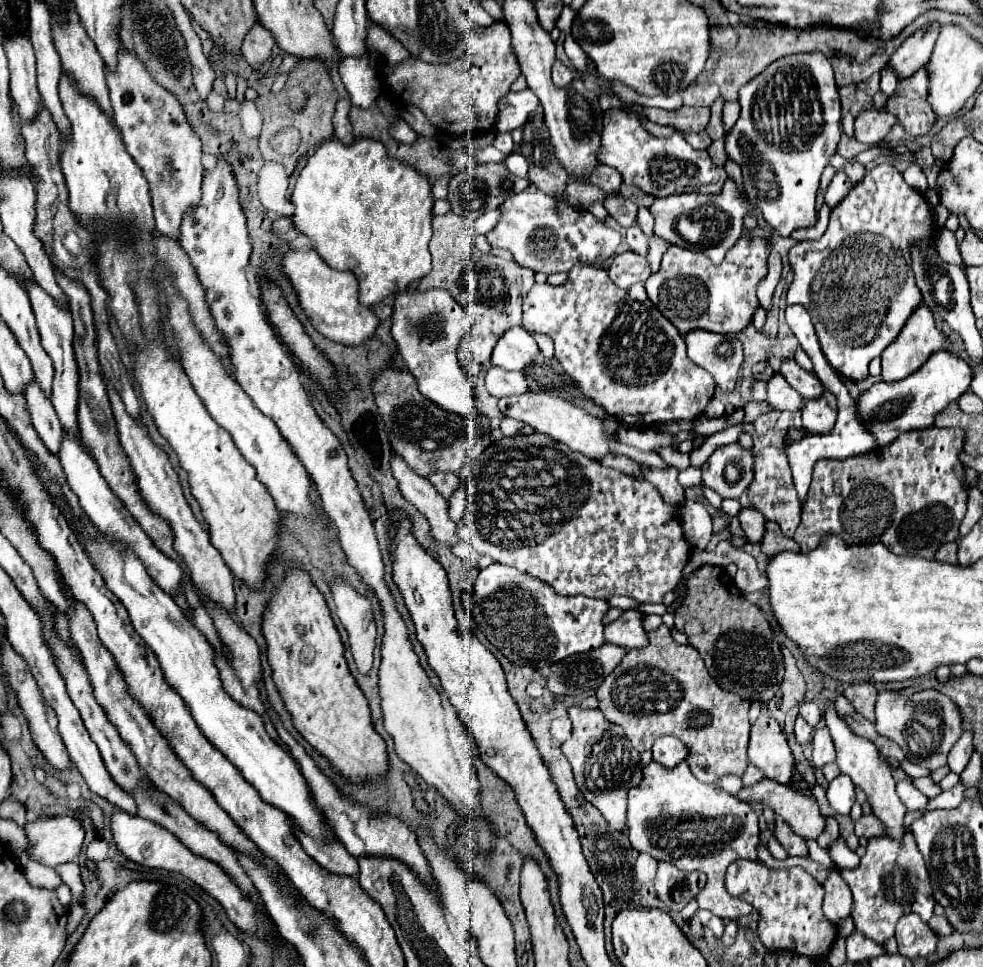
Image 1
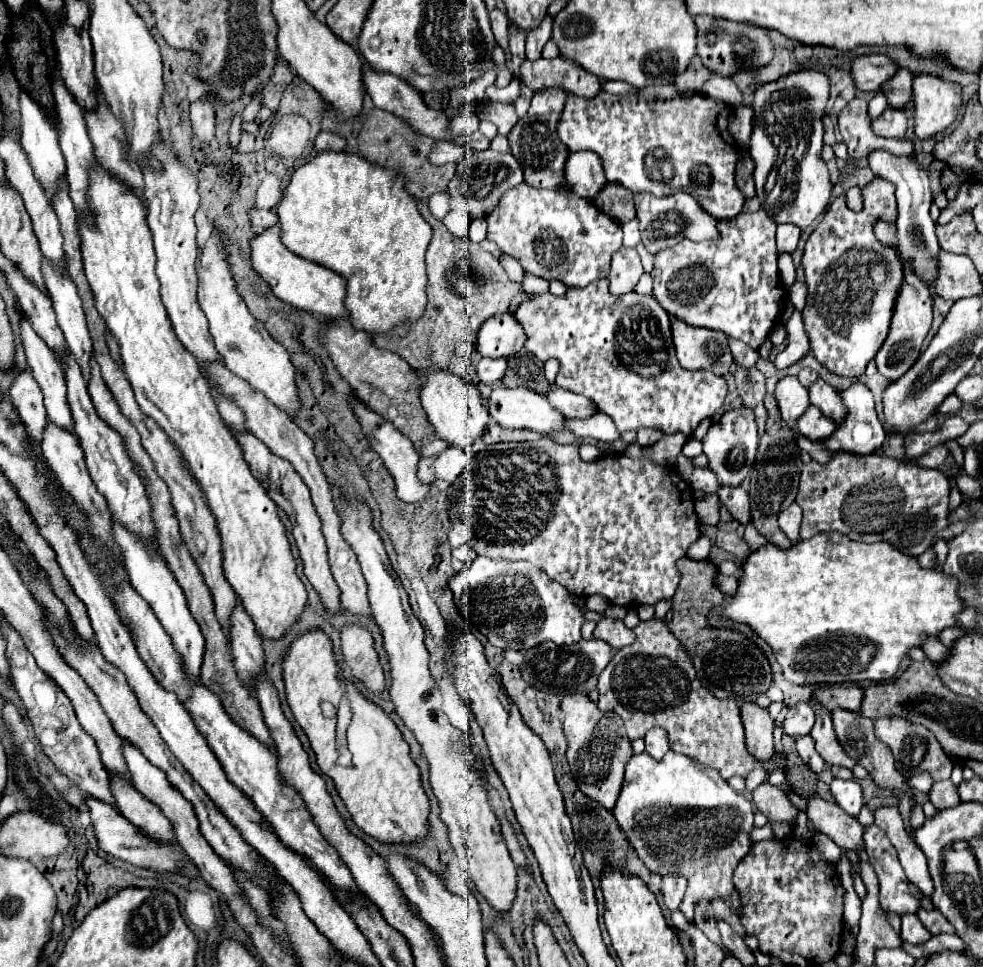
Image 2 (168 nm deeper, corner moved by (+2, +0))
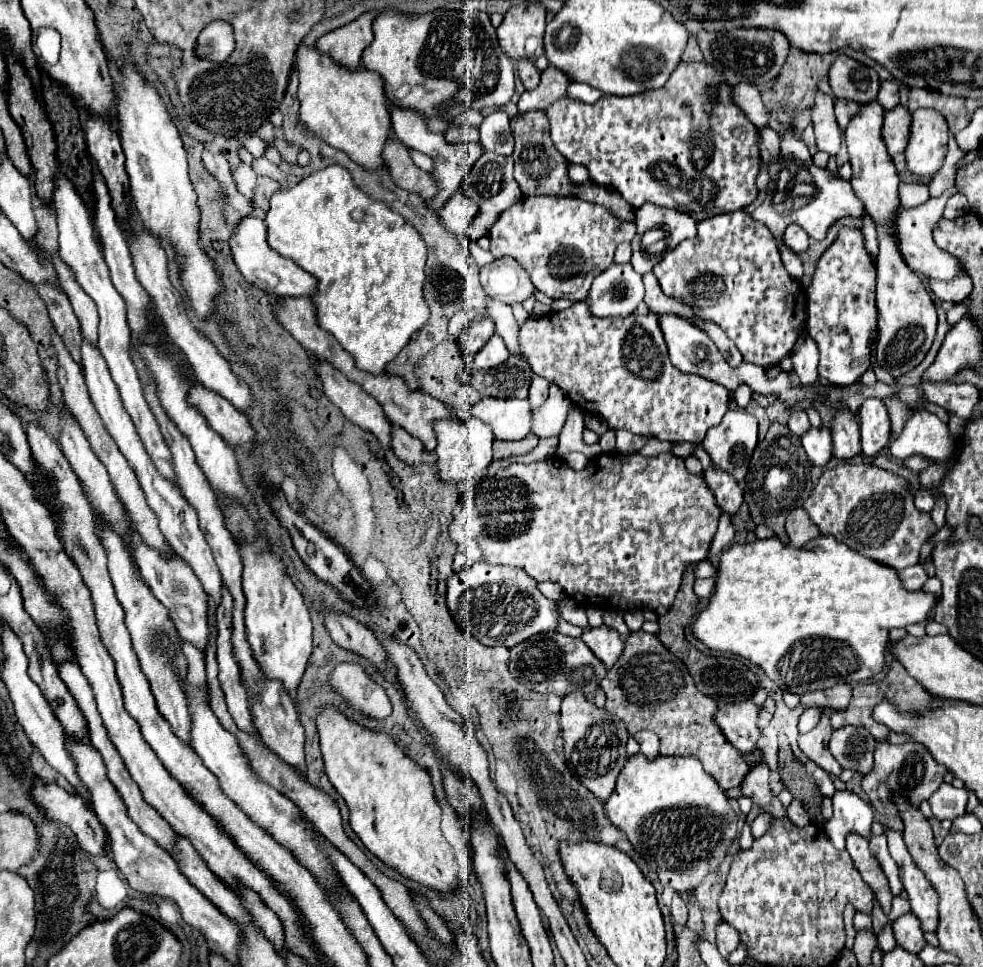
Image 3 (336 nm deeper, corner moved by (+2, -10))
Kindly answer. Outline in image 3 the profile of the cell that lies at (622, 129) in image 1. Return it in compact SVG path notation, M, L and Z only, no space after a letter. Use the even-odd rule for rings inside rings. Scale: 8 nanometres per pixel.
M680 63L664 87L660 87L656 91L646 91L644 95L632 95L632 97L606 95L604 99L600 99L594 105L588 105L588 103L570 99L570 97L562 97L556 103L552 103L546 109L546 113L550 117L550 135L552 135L554 147L570 163L584 165L594 183L616 189L634 209L642 207L648 201L648 203L654 203L654 205L688 211L688 213L692 213L692 217L696 221L702 221L702 219L710 219L710 217L720 215L720 213L730 213L730 211L736 211L736 209L744 209L746 205L754 203L756 197L758 197L758 189L754 185L754 179L756 179L758 167L760 167L760 157L758 157L758 151L756 151L756 127L748 121L748 117L736 105L732 105L730 87L724 83L724 79L716 79L716 75L712 75L712 67L708 67L706 63L690 63L690 65Z

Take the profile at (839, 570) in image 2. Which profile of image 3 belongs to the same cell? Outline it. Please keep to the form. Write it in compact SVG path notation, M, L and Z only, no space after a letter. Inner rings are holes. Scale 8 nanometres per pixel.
M820 535L816 539L814 545L810 547L804 547L800 551L796 551L794 547L790 545L782 545L780 539L776 537L770 537L770 539L760 539L760 541L754 541L754 543L744 543L744 545L732 545L728 547L722 557L720 557L720 569L718 569L718 575L716 575L716 589L714 589L714 595L710 597L710 605L698 615L698 619L694 621L692 625L692 633L710 649L714 651L732 651L748 661L752 661L754 665L762 667L766 671L766 675L782 689L782 691L790 691L790 693L796 693L796 695L804 695L808 691L826 691L828 687L834 687L834 685L840 685L840 683L846 683L846 685L858 685L858 683L868 683L868 681L874 681L884 665L886 665L886 651L890 649L890 631L892 629L898 629L898 627L908 627L908 625L914 625L914 623L926 623L928 615L934 611L934 607L938 605L938 597L932 595L932 593L926 593L926 591L908 591L904 587L904 581L898 577L898 571L888 567L888 565L882 565L874 559L868 559L856 551L852 551L850 547L838 543L836 539L832 537L824 537Z

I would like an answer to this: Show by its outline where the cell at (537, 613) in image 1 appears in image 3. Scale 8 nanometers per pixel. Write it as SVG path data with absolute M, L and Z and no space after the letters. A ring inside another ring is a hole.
M472 563L460 573L454 573L446 583L446 603L454 623L462 631L474 635L482 645L512 649L534 635L558 631L558 603L544 597L538 589L538 581L534 581L524 569Z

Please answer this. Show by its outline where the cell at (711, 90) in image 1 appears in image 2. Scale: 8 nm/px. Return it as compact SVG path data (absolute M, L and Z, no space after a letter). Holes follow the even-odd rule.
M694 55L692 57L692 61L688 63L688 69L680 75L680 77L676 77L676 83L678 83L678 87L682 89L692 89L692 91L700 91L702 89L702 85L710 79L710 71L708 69L704 69L704 65L702 65L702 61L700 61L700 57L698 55Z

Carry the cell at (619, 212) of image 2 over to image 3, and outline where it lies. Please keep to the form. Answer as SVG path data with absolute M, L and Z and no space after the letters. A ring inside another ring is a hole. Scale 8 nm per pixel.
M526 111L516 115L510 121L510 129L516 141L514 147L514 177L522 189L522 193L528 195L576 195L584 201L602 205L602 207L610 207L614 205L616 199L616 217L622 221L634 221L634 209L628 207L628 203L624 203L622 195L618 191L612 191L608 187L600 187L600 185L574 185L568 179L568 161L564 159L564 155L560 155L556 151L556 147L552 145L550 139L550 121L546 111Z

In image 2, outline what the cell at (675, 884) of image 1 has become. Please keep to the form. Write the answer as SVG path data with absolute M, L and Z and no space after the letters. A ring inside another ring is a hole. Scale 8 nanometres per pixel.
M668 875L664 877L662 881L662 895L664 895L664 903L670 911L676 911L682 897L684 897L684 891L686 891L686 879L684 877L674 877L674 875Z

